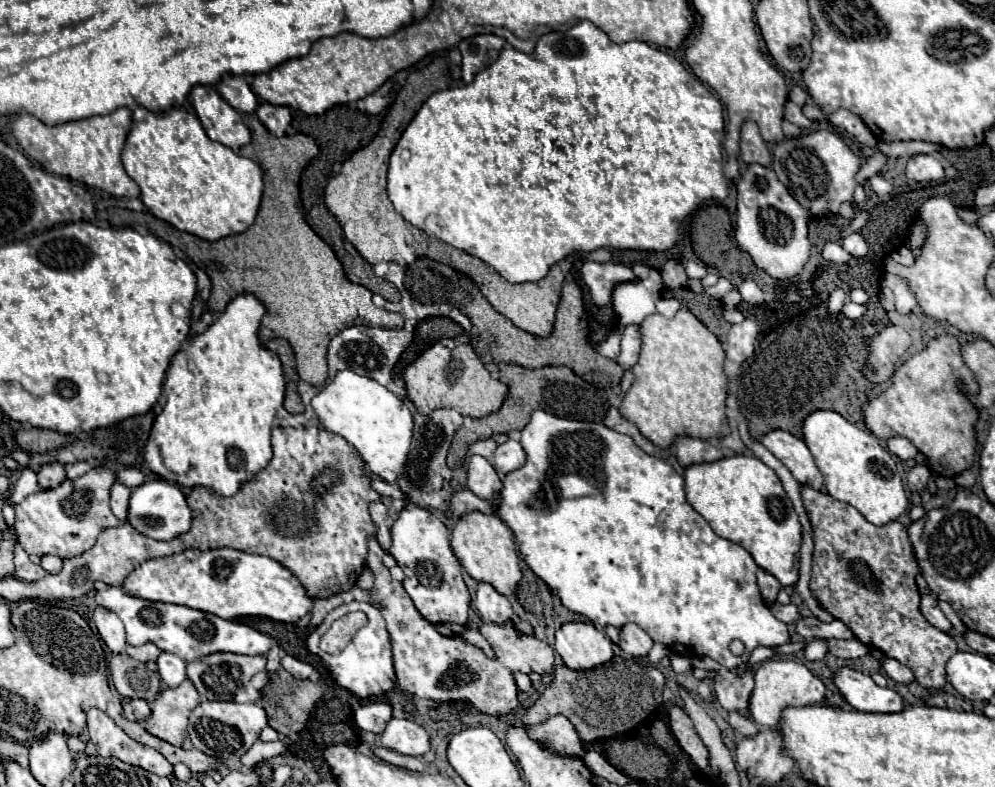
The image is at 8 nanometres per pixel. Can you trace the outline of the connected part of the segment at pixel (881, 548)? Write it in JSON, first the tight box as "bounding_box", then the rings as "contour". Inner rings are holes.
{"bounding_box":[800,485,958,691],"contour":[[[808,485],[800,487],[806,513],[814,529],[814,553],[812,553],[812,581],[810,589],[820,605],[840,619],[854,637],[864,645],[882,651],[886,657],[892,657],[906,665],[914,673],[914,681],[928,691],[942,691],[946,681],[946,663],[958,651],[954,637],[930,625],[920,613],[920,593],[916,587],[916,575],[920,573],[908,531],[900,521],[890,521],[882,527],[870,525],[858,509],[848,503],[836,501],[824,491],[816,491]]]}

